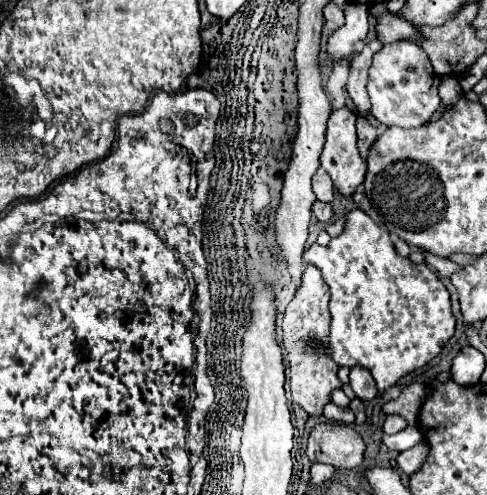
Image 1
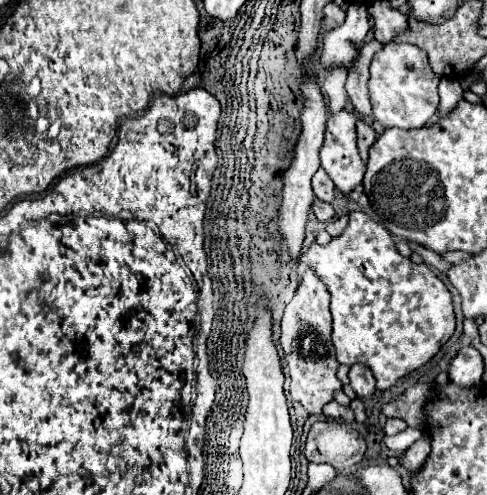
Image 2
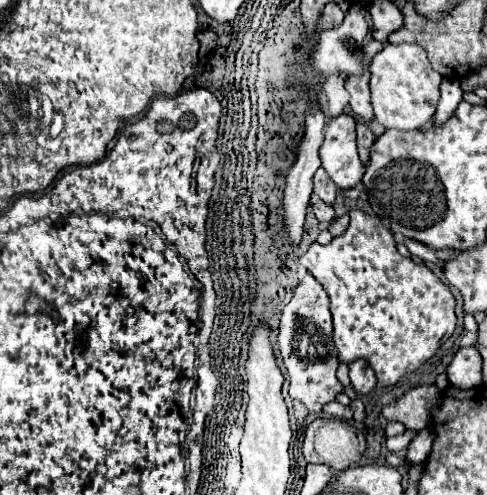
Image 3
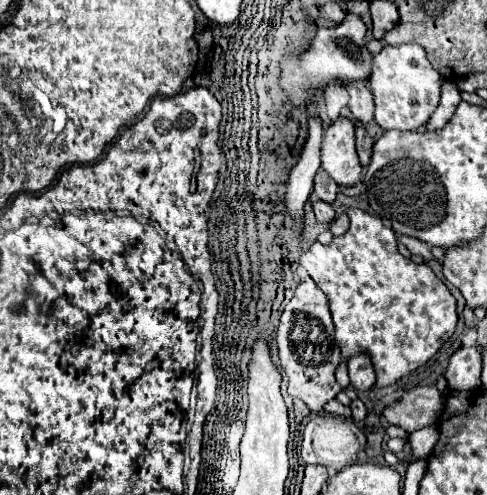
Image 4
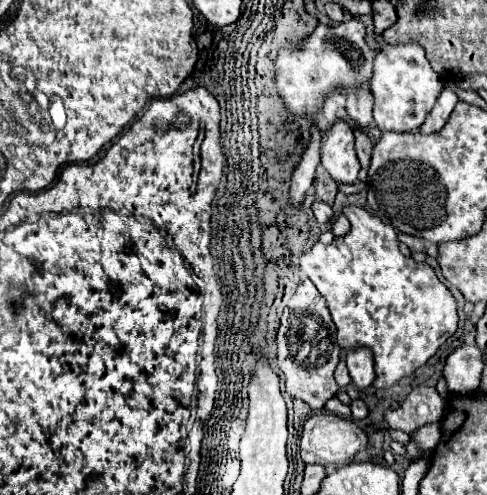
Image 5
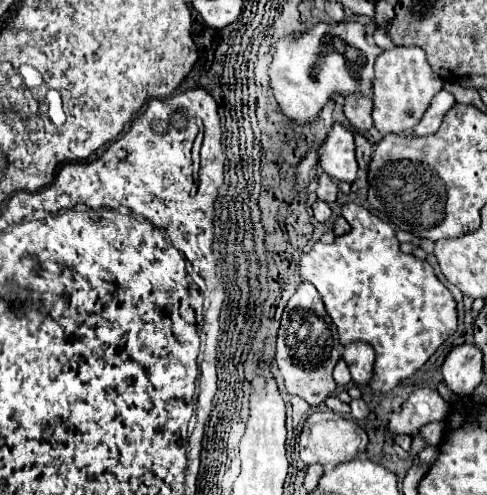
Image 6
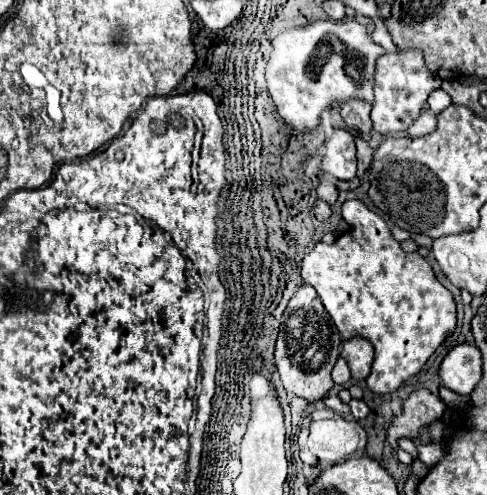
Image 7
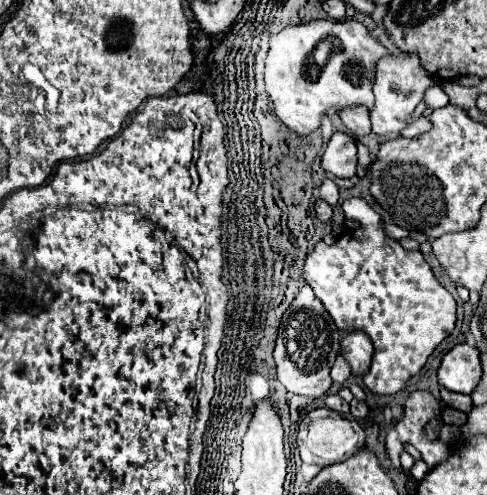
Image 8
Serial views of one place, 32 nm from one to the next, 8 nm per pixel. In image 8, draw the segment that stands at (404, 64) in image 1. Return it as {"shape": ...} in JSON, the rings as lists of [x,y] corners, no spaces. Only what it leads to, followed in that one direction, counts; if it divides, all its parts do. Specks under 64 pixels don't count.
{"shape":[[[388,56],[378,62],[376,70],[376,80],[374,80],[374,96],[376,96],[376,106],[370,112],[372,120],[372,132],[376,136],[392,136],[406,128],[406,118],[414,112],[414,108],[422,102],[424,90],[434,86],[436,80],[420,66],[418,56]]]}

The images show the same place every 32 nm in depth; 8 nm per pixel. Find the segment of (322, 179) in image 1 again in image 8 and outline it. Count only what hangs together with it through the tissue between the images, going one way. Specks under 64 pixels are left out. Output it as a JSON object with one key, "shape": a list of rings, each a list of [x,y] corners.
{"shape":[[[324,180],[322,186],[320,186],[320,196],[322,196],[328,204],[336,206],[336,204],[338,204],[338,198],[340,198],[338,186],[336,186],[332,180]]]}

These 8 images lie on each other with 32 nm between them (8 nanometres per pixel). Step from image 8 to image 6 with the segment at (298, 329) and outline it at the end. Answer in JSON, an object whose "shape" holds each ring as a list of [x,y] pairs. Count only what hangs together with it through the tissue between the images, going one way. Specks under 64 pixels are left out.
{"shape":[[[302,282],[296,294],[290,298],[278,330],[276,366],[282,372],[286,392],[304,398],[310,406],[322,404],[336,388],[332,370],[340,360],[342,350],[344,348],[340,346],[336,326],[332,324],[332,318],[328,316],[320,294],[316,288],[312,288],[312,284]]]}

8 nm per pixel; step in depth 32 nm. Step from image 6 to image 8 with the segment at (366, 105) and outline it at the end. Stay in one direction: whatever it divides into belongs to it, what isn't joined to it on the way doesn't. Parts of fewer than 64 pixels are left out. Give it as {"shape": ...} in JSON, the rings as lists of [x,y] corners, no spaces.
{"shape":[[[346,108],[344,112],[340,112],[340,118],[352,136],[362,138],[370,134],[370,116],[366,108]]]}

